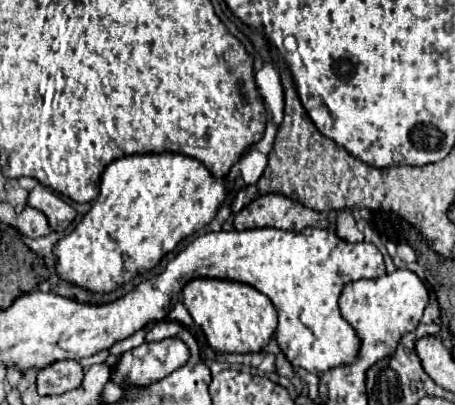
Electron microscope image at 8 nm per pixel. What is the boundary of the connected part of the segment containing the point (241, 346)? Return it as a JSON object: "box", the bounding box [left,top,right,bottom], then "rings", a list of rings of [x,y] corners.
{"box":[182,277,278,353],"rings":[[[196,277],[184,287],[182,301],[194,323],[202,327],[210,347],[218,353],[258,353],[276,331],[278,317],[272,301],[246,283]]]}

